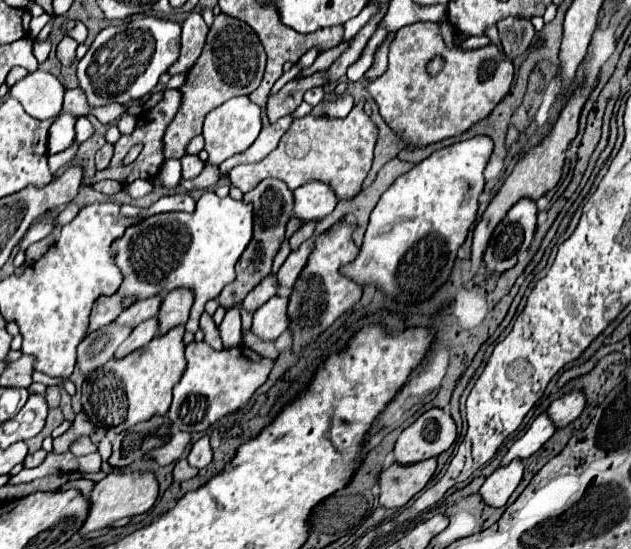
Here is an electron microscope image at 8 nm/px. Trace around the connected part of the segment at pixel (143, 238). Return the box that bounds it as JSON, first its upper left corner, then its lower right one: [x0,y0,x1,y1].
[89,192,253,332]

